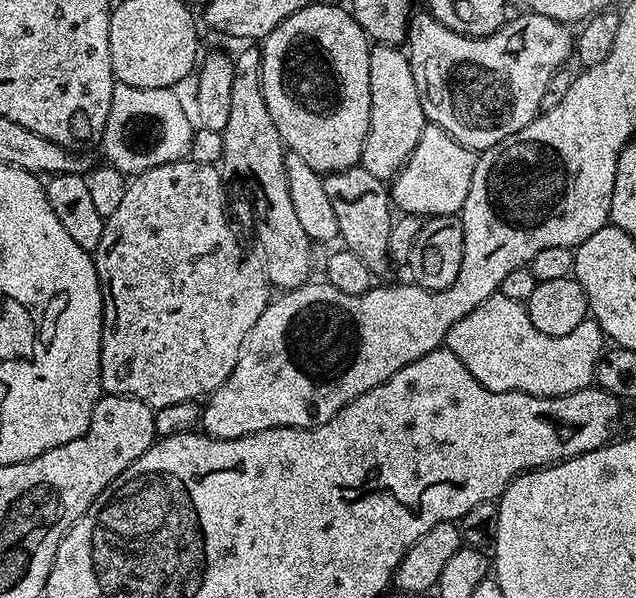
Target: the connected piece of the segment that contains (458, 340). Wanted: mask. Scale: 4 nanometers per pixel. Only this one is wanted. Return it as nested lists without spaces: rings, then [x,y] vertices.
[[[498,292],[455,323],[447,332],[444,345],[491,392],[518,390],[531,396],[554,398],[576,390],[585,392],[589,385],[594,385],[593,373],[601,351],[606,349],[607,339],[591,316],[579,328],[567,332],[567,336],[543,336],[531,324],[524,302],[516,302]]]

